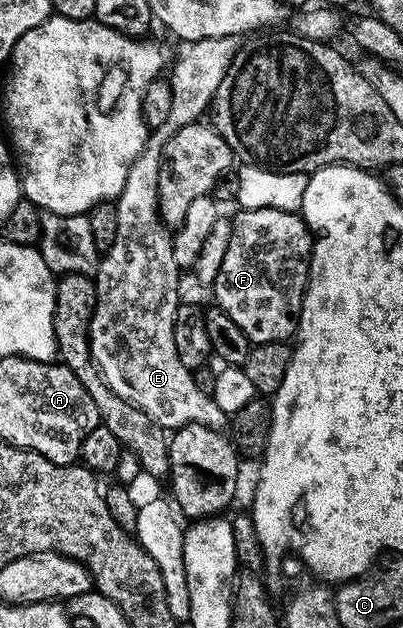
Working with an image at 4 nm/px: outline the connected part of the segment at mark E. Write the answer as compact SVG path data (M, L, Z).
M224 36L195 40L182 47L185 49L182 50L181 57L174 62L173 73L168 73L167 76L171 86L171 114L167 114L167 122L163 122L163 126L152 129L149 139L145 141L145 149L141 151L139 158L135 158L127 174L127 182L115 201L119 231L115 233L115 242L111 250L107 250L100 257L95 273L97 305L89 323L90 357L111 391L119 398L134 404L164 430L176 430L185 424L205 424L209 428L221 430L227 424L227 416L223 410L216 405L212 395L205 393L200 384L197 384L191 369L179 362L179 354L175 350L173 327L179 303L177 291L180 290L181 284L177 281L179 269L173 253L173 237L157 210L157 183L163 146L180 128L198 123L204 117L201 115L210 111L213 96L219 90L219 82L223 82L223 74L227 74L242 43L240 36Z

